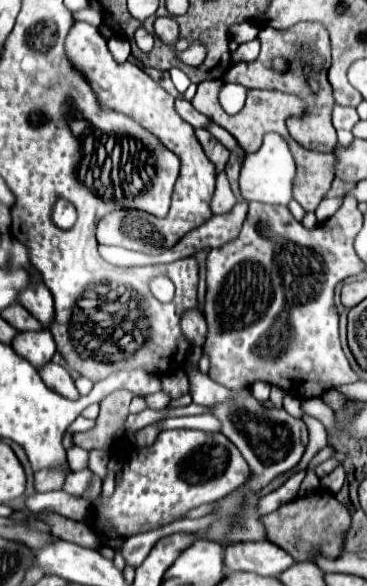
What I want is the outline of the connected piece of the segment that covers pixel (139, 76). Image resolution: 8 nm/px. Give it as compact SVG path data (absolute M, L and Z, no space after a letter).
M74 22L66 38L66 50L68 50L68 58L76 62L76 68L84 70L84 76L88 78L88 82L92 82L92 90L96 90L100 104L104 108L114 108L134 118L138 124L142 124L146 130L158 136L160 142L164 142L168 150L176 152L176 156L182 162L180 176L173 190L170 210L164 220L158 220L140 210L124 210L124 212L114 212L102 218L96 230L98 244L124 246L128 250L138 250L146 254L160 254L172 248L184 234L198 228L212 216L210 198L212 198L214 182L216 182L214 164L208 160L198 138L194 136L194 128L188 122L184 122L180 114L176 112L174 108L176 98L168 94L160 84L156 84L136 64L128 60L116 62L106 46L106 38L100 34L96 26L88 22Z

